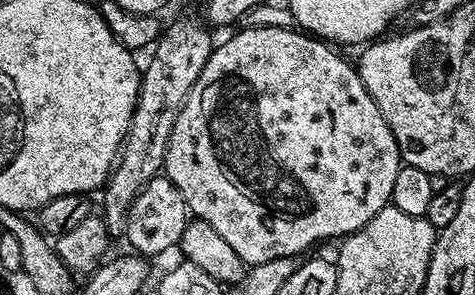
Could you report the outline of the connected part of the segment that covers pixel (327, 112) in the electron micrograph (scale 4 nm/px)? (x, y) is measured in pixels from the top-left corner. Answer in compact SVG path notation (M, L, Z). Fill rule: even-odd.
M244 26L233 38L217 45L206 60L206 68L202 68L202 76L194 80L194 88L186 96L178 118L174 120L174 128L170 132L170 140L164 157L163 173L182 192L189 211L199 221L210 224L230 248L246 264L257 266L266 260L294 258L303 255L303 250L324 242L327 238L343 239L354 231L362 229L365 224L384 206L389 205L394 192L394 179L402 165L400 149L394 140L394 132L390 132L390 124L382 116L378 104L366 92L366 84L362 84L360 73L355 65L347 62L340 54L335 54L329 43L299 29L293 28L258 28Z

